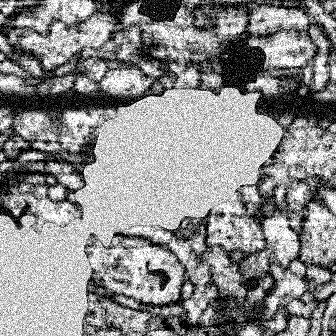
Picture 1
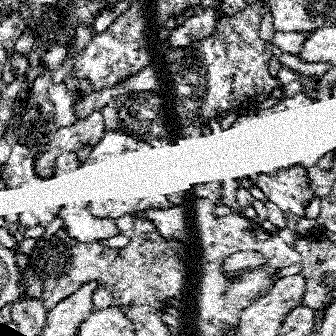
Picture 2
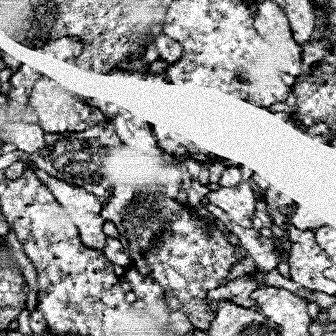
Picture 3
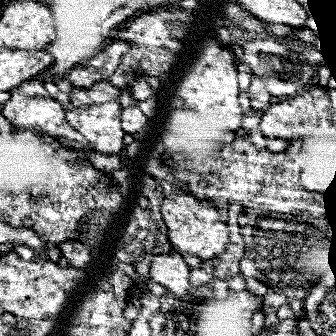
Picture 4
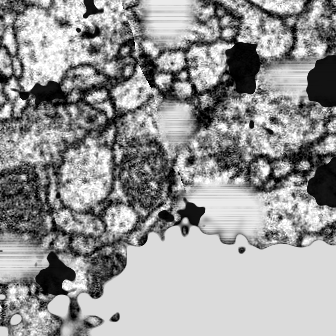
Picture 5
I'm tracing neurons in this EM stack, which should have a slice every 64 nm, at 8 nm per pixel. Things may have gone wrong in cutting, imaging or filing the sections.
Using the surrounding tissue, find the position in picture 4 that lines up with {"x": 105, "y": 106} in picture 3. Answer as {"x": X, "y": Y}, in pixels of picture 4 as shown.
{"x": 181, "y": 185}

